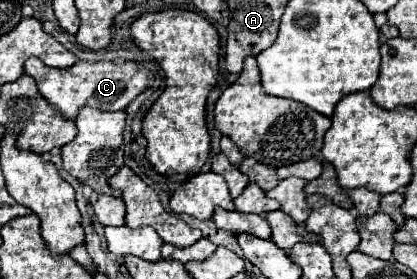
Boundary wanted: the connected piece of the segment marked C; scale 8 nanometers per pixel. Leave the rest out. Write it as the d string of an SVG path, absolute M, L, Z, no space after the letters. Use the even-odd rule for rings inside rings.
M29 59L25 63L25 73L29 73L37 81L39 93L69 119L75 119L83 105L91 105L101 111L121 111L139 93L149 89L155 81L155 75L147 67L131 61L125 61L125 63L77 61L69 69L53 69L53 67L47 67L43 61Z

